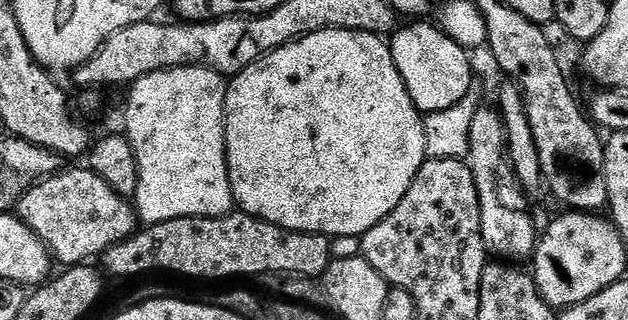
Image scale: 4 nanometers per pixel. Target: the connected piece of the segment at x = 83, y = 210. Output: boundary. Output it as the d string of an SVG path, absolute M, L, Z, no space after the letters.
M83 165L72 171L60 169L48 179L33 184L19 199L17 215L29 229L33 229L33 233L37 233L54 262L63 263L64 268L98 260L110 247L125 241L137 230L132 200L117 194L97 177L97 173Z

